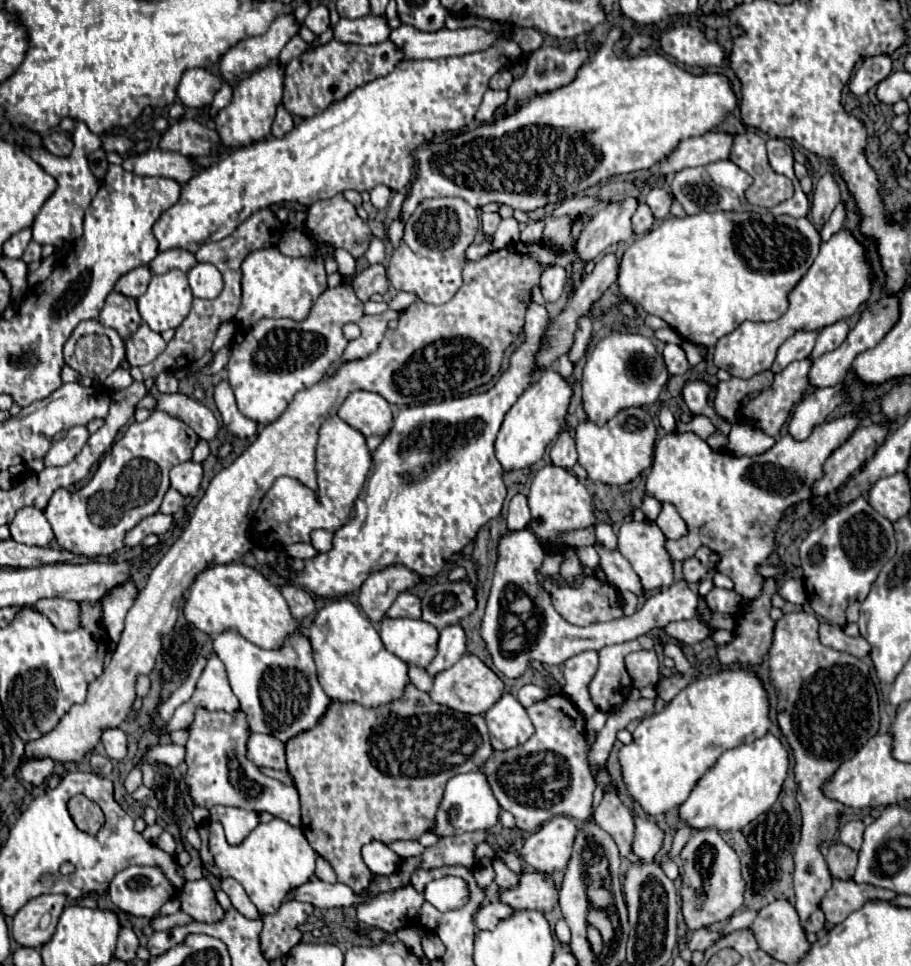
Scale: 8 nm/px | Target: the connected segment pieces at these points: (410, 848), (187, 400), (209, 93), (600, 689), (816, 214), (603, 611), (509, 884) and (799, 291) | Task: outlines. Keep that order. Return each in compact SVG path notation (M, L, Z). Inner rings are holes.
M394 841L394 843L390 843L390 849L396 855L400 855L402 859L406 859L406 857L418 857L424 851L424 847L418 841Z
M152 389L152 397L156 399L156 405L152 409L136 409L136 421L145 421L154 411L164 411L170 417L180 419L192 427L200 439L210 441L218 435L218 421L214 419L212 411L194 397L188 397L184 393L160 393L156 389Z
M188 69L180 79L178 97L184 103L184 107L200 109L212 103L220 87L222 87L222 79L218 75L212 75L206 69Z
M638 637L600 651L600 667L590 683L590 695L598 709L614 711L624 703L632 689L632 679L624 669L624 657L632 651L652 649L652 645L650 637Z
M830 173L822 175L814 187L814 199L812 199L812 223L818 229L822 229L822 225L828 221L838 201L840 201L840 189L836 179Z
M584 577L578 585L558 585L552 579L546 579L544 589L552 595L554 609L572 625L592 625L600 619L618 619L622 617L620 607L620 593L610 583L602 583L596 577Z
M494 859L494 871L496 871L496 885L506 891L518 885L518 875L514 871L510 871L500 859Z
M840 229L820 245L816 261L792 289L788 297L788 311L780 319L768 323L742 321L732 333L720 337L714 351L714 365L740 379L748 379L756 373L762 373L764 369L770 369L778 347L796 331L816 331L854 315L858 307L868 301L872 293L872 281L874 273L872 265L866 261L864 245L858 243L850 231Z

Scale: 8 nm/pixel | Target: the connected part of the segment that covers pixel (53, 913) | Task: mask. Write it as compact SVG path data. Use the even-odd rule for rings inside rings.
M40 895L30 899L12 919L12 937L22 947L40 949L56 931L66 895Z

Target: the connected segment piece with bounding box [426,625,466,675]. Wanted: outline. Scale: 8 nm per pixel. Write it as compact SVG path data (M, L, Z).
M448 625L440 631L438 655L426 667L430 675L436 675L448 667L452 667L466 653L466 633L460 625Z

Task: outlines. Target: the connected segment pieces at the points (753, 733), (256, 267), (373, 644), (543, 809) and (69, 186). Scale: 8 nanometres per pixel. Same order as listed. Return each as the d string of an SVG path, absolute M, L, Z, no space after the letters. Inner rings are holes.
M720 671L706 679L696 679L684 687L670 703L666 703L658 713L644 717L632 733L632 743L624 745L618 753L618 763L622 769L622 783L626 793L642 807L646 815L660 815L668 809L682 805L692 791L692 785L716 763L716 759L742 743L752 743L764 737L770 729L768 719L768 695L754 673L748 671Z
M276 247L256 249L242 261L242 303L236 313L236 321L242 327L248 327L264 317L288 317L302 321L308 317L312 305L324 293L324 289L326 271L324 259L320 255L308 259L282 255Z
M348 599L324 605L308 629L308 639L318 667L318 681L332 701L354 701L374 709L404 695L404 687L410 683L408 665L384 649L380 635L368 617Z
M554 693L528 709L536 727L534 735L520 747L494 751L484 765L484 775L502 809L516 817L516 827L534 833L556 815L568 815L582 823L592 823L594 779L588 769L584 715L564 695Z
M76 121L76 127L72 131L72 141L74 141L74 147L68 157L56 157L42 147L24 147L24 153L28 153L58 183L56 191L46 199L46 203L42 205L40 213L36 215L36 219L32 223L32 239L40 245L50 243L54 247L60 247L64 243L76 241L82 233L84 211L100 187L98 179L92 175L92 171L88 167L88 155L100 147L100 139L82 121Z

